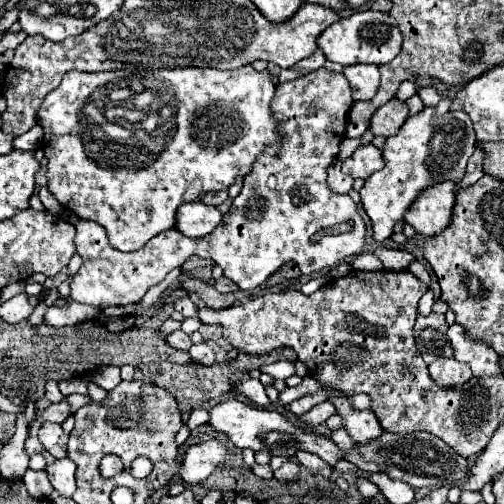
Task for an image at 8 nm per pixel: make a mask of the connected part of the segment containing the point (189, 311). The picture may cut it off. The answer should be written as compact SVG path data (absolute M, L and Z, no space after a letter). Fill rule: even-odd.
M188 295L182 297L182 299L176 299L176 301L174 301L174 309L180 311L184 317L194 317L194 315L196 315L196 311L194 311L194 303L190 301Z

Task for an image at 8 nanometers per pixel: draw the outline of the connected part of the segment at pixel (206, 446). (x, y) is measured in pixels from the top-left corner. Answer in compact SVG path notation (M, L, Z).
M216 439L192 445L180 463L178 475L180 475L182 483L186 483L186 485L202 483L222 463L226 453L228 453L226 445Z

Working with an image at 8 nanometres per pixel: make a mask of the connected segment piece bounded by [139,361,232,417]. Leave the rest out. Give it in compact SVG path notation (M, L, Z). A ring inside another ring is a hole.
M162 361L162 363L149 363L139 366L142 375L150 377L150 381L162 389L166 389L176 401L178 401L178 407L182 411L184 417L188 417L190 409L198 407L200 403L206 403L206 401L212 401L224 393L230 391L230 367L226 363L214 363L210 367L206 365L200 365L200 363L188 363L188 365L176 365L176 363L168 363L168 361Z

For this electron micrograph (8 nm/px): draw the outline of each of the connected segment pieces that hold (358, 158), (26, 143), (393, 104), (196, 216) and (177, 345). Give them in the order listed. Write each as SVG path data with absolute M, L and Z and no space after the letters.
M372 143L358 147L352 157L342 163L342 173L350 175L352 179L368 179L372 173L384 167L382 151L376 149Z
M38 125L32 127L30 131L22 133L20 137L16 137L14 143L12 143L12 147L18 149L18 151L34 151L40 145L42 145L42 129Z
M390 99L386 105L382 105L370 123L370 129L374 135L380 137L392 137L398 133L398 129L408 119L408 105L398 99Z
M202 201L186 203L178 209L176 229L186 237L204 237L220 225L222 213L216 207L204 205Z
M176 329L174 333L170 333L168 339L166 339L166 343L168 343L170 347L174 347L174 349L184 349L184 351L188 351L188 349L192 347L190 337L188 337L182 329Z

